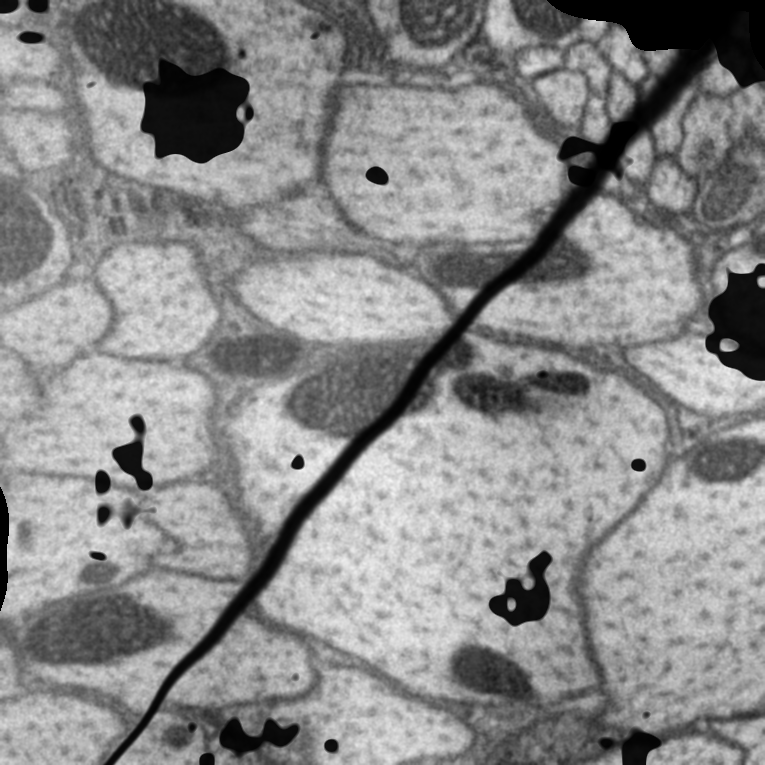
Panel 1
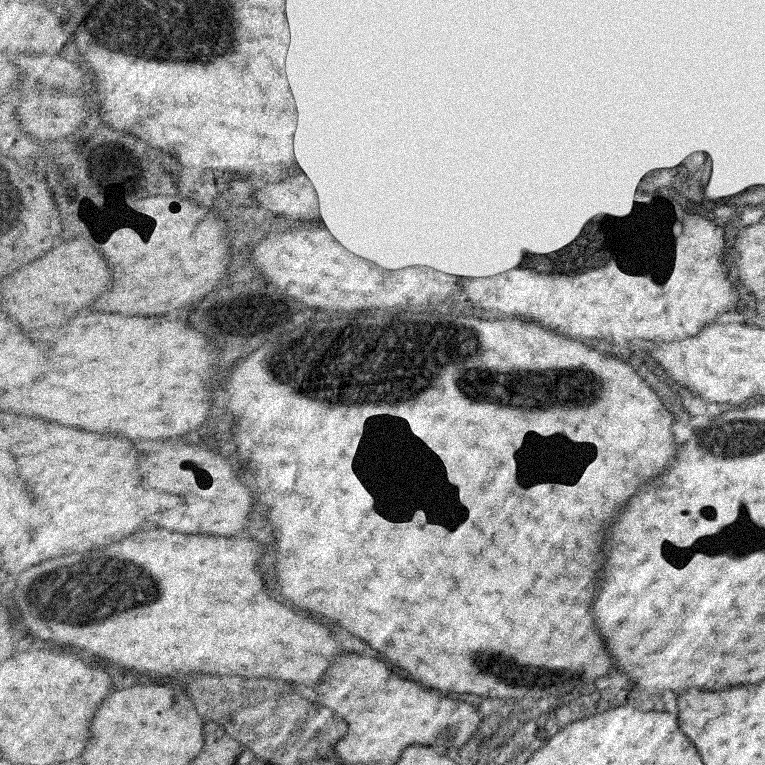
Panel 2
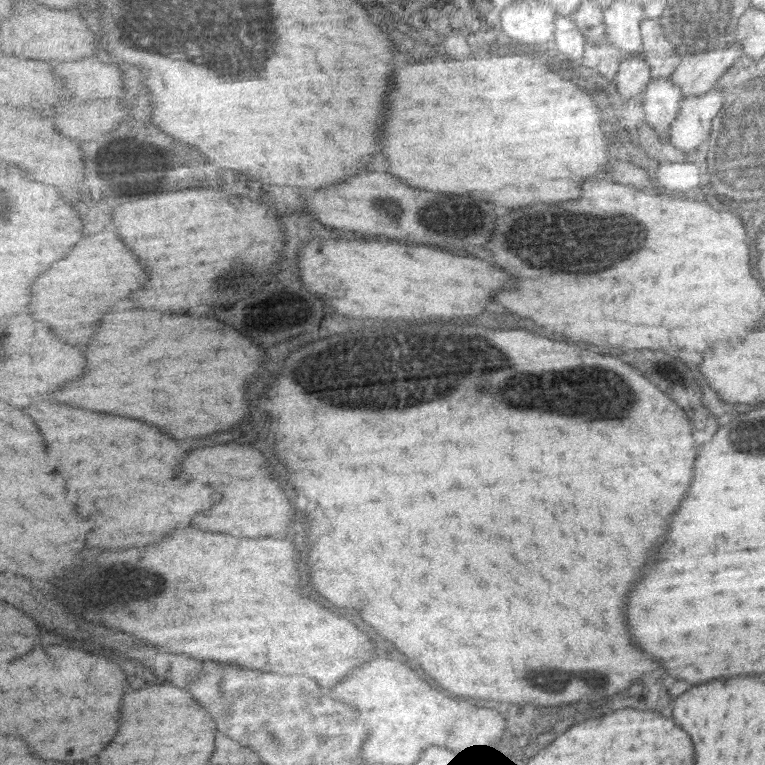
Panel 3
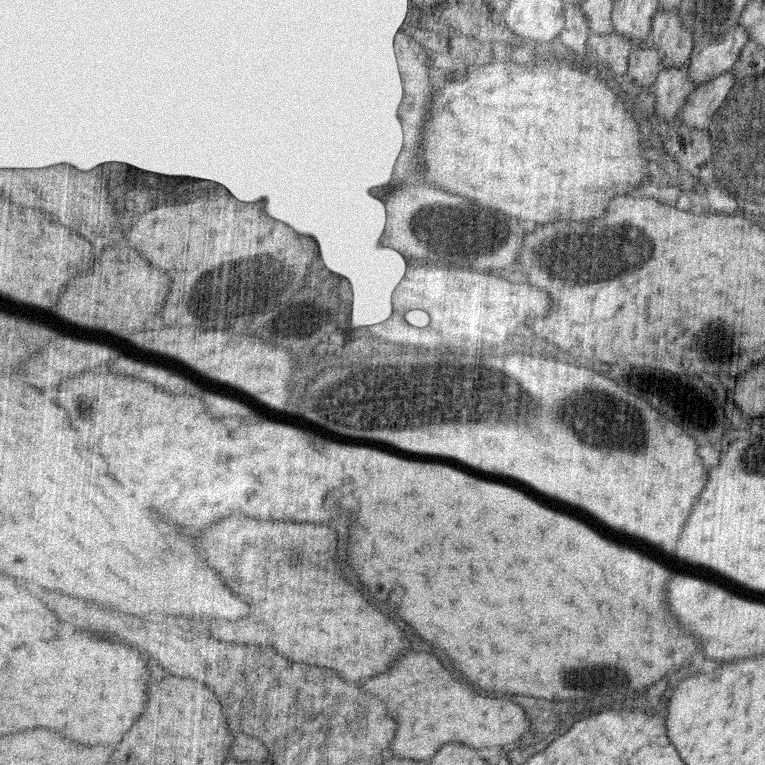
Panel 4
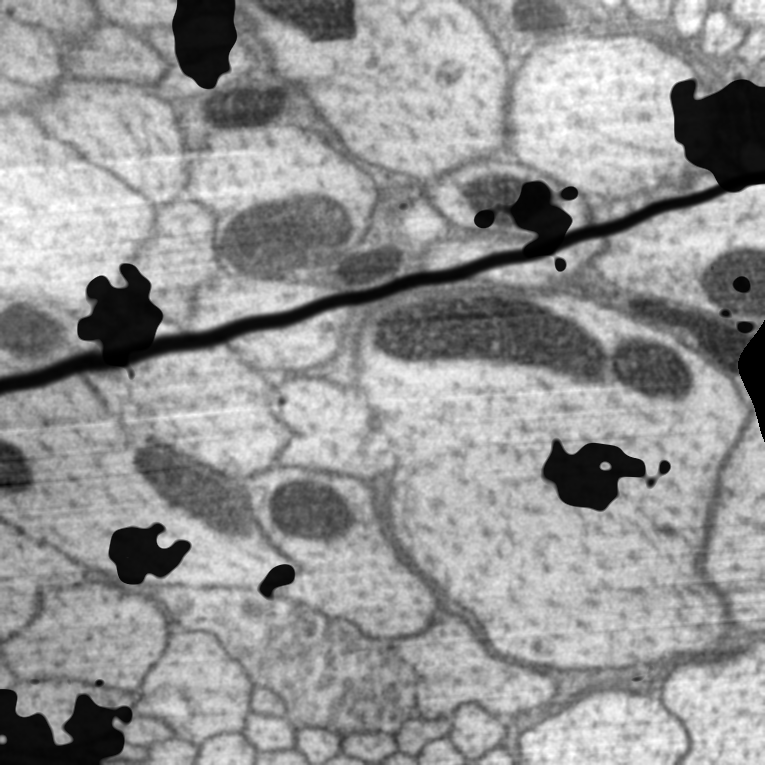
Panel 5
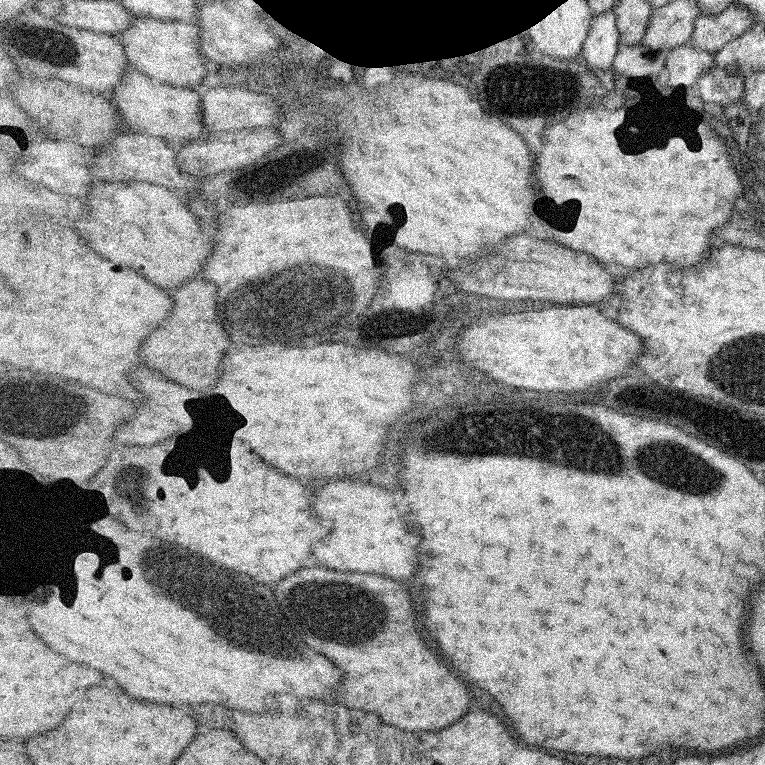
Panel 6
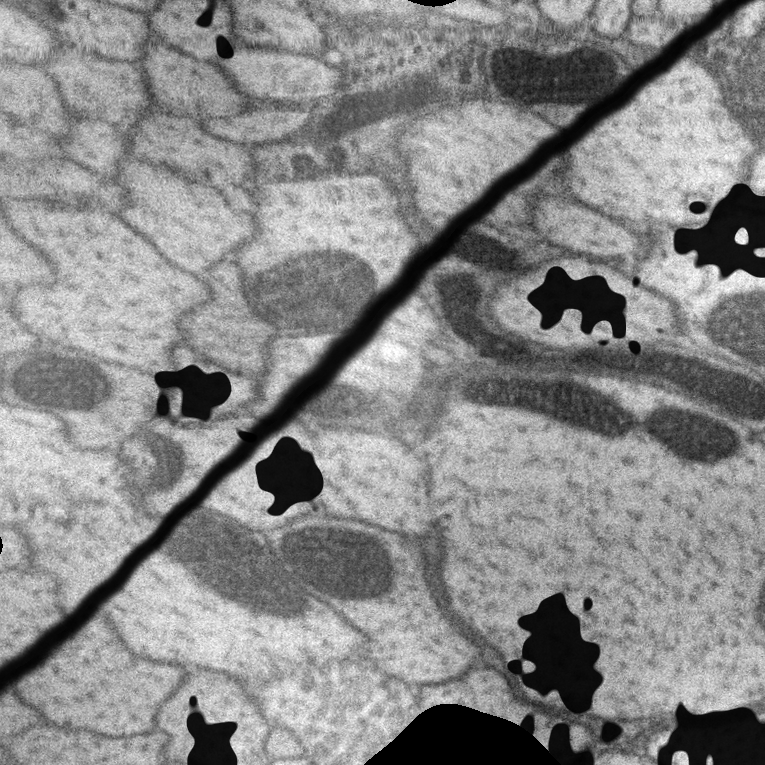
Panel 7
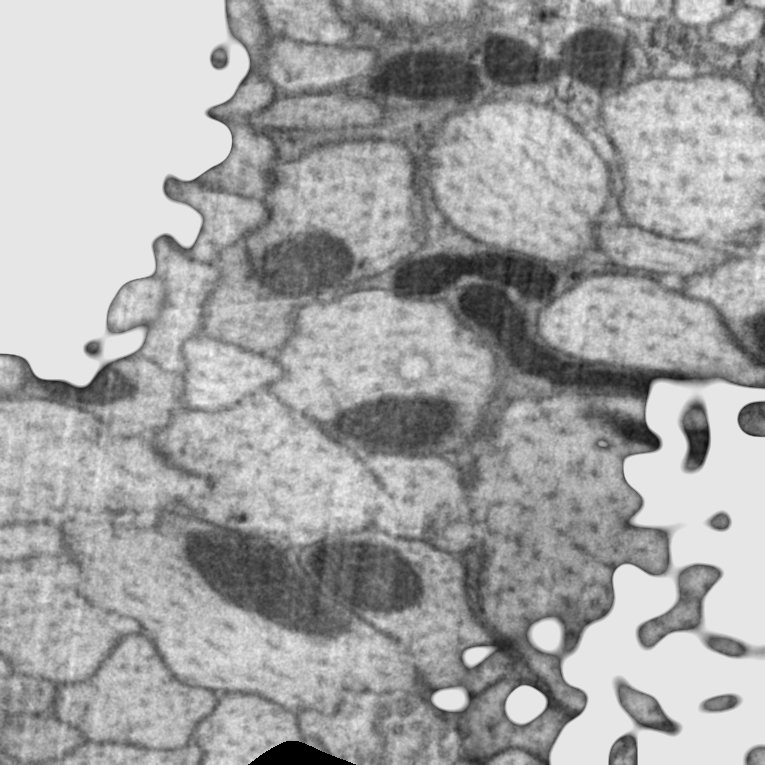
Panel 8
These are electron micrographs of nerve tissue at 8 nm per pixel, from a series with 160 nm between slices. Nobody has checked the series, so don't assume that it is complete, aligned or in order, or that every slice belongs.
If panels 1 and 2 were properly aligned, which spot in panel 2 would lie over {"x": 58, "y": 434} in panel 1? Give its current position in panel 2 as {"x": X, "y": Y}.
{"x": 22, "y": 394}

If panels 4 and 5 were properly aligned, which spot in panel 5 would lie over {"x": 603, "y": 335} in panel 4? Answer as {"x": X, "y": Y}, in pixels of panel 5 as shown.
{"x": 624, "y": 267}

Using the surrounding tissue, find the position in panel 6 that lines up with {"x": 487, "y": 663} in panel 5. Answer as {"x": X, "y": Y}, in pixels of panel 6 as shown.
{"x": 494, "y": 750}

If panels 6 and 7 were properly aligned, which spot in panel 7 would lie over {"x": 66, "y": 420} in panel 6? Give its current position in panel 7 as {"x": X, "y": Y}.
{"x": 62, "y": 388}

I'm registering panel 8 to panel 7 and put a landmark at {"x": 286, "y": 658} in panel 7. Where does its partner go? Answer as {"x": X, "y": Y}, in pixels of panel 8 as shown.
{"x": 297, "y": 671}

